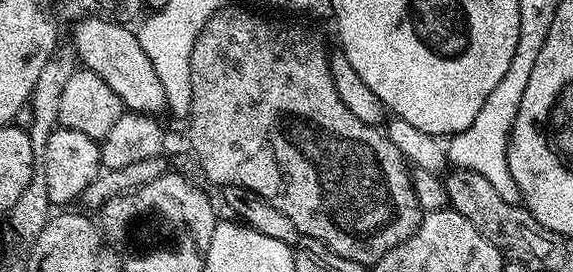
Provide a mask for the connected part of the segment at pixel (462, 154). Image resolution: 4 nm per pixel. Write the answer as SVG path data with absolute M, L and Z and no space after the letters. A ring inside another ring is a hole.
M492 92L488 95L487 102L483 104L483 109L475 116L472 125L466 131L457 132L450 137L447 144L447 158L454 167L471 169L483 174L487 182L491 183L508 204L518 204L522 201L521 191L511 178L509 167L506 165L509 128L516 113L517 107L506 93Z

